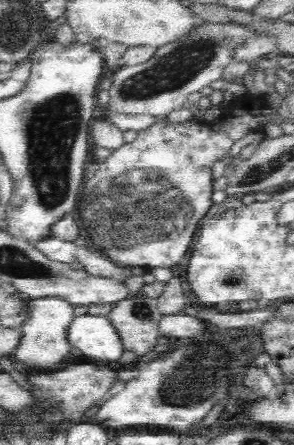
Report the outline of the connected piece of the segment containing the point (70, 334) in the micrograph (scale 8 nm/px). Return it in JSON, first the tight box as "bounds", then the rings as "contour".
{"bounds":[66,316,123,362],"contour":[[[74,316],[68,324],[66,338],[73,352],[82,352],[94,360],[116,362],[123,352],[120,337],[105,316]]]}

